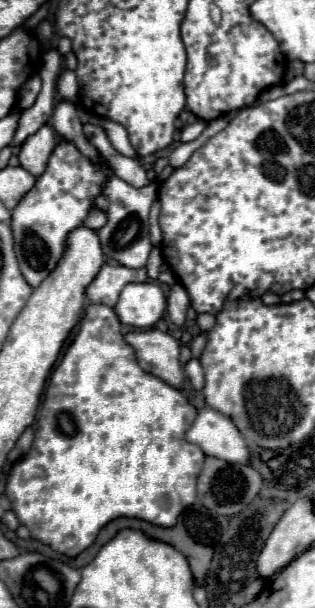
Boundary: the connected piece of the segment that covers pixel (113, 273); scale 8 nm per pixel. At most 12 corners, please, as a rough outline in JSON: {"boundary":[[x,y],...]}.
{"boundary":[[104,264],[86,296],[114,306],[130,282],[146,282],[146,268]]}

